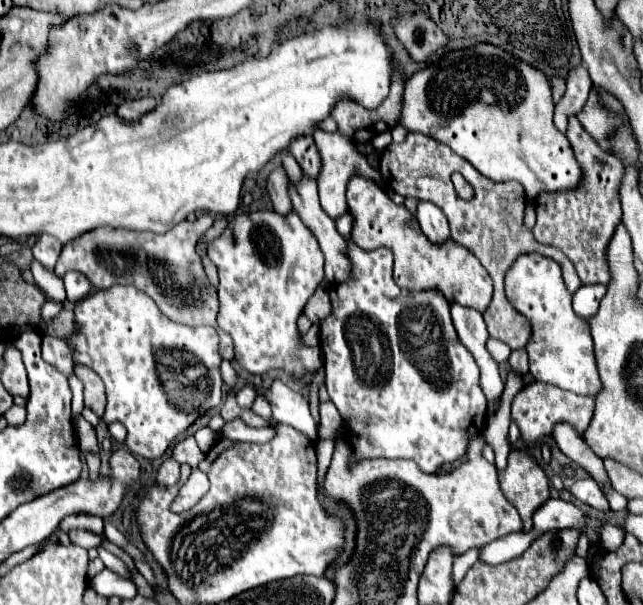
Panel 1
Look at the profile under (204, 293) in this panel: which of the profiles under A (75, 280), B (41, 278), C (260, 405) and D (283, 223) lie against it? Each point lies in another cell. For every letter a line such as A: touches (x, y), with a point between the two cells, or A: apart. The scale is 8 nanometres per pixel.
A: touches (82, 273)
B: touches (57, 275)
C: apart
D: touches (217, 309)

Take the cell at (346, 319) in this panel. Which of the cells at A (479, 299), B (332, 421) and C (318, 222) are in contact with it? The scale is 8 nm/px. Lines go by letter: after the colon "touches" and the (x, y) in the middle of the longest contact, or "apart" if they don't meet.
A: touches (392, 268)
B: touches (336, 409)
C: touches (349, 264)

